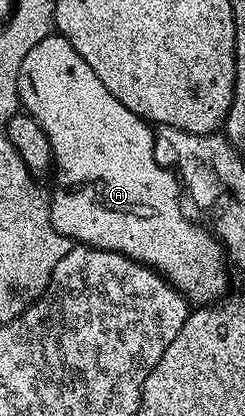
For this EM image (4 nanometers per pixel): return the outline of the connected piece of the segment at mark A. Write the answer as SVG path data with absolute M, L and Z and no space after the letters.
M58 34L46 36L25 54L17 90L22 111L45 130L45 138L49 138L53 150L55 189L49 192L49 203L51 221L57 231L76 245L125 254L139 264L154 268L192 305L216 303L227 288L229 261L225 249L208 229L206 232L201 225L183 216L185 200L181 195L181 181L170 167L160 164L155 157L152 125L133 114L129 106L121 106L121 102L105 90L105 82L93 74L93 66Z

